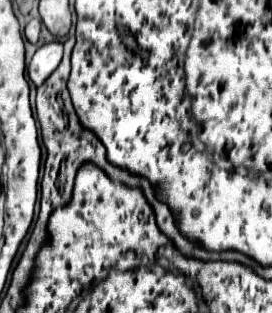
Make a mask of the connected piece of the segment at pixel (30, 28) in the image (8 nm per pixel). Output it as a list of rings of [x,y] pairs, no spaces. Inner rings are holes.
[[[29,20],[25,26],[25,38],[35,44],[39,40],[39,30],[41,30],[41,22],[39,20]]]

